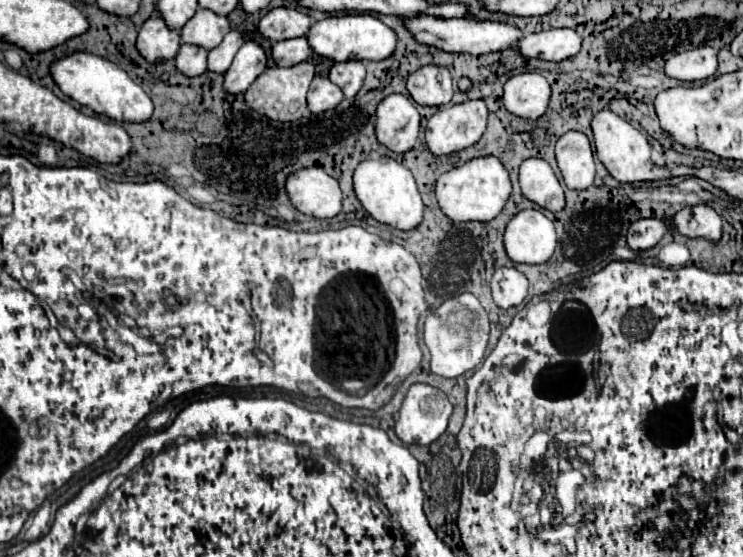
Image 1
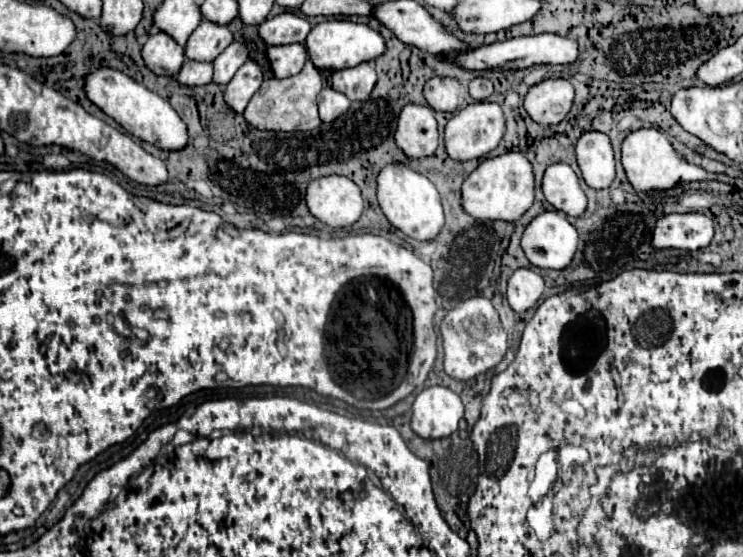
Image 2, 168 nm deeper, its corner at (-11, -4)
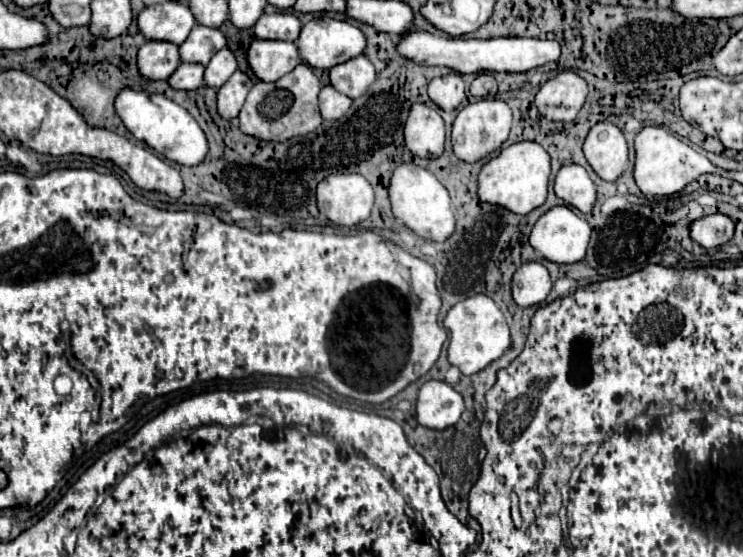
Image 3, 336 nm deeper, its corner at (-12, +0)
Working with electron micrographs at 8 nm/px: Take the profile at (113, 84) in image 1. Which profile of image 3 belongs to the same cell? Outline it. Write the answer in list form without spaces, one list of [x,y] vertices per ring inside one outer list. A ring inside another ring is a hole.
[[[124,87],[116,95],[116,113],[120,115],[122,123],[126,129],[140,141],[144,141],[148,147],[156,149],[170,161],[176,161],[180,165],[198,165],[206,153],[208,153],[208,143],[206,135],[200,129],[200,125],[194,121],[194,117],[174,101],[166,99],[164,95],[158,93],[148,93],[148,91],[136,91],[132,87]]]

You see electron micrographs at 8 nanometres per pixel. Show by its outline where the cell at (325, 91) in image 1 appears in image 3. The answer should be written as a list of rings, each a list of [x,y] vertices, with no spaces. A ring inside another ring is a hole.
[[[326,85],[320,91],[318,105],[320,105],[322,119],[340,119],[350,109],[352,99],[342,95],[342,93],[338,93],[332,85]]]

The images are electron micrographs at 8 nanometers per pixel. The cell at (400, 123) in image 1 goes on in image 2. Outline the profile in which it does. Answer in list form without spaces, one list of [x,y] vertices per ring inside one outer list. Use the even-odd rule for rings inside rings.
[[[407,105],[401,109],[395,141],[407,157],[429,157],[437,149],[435,111],[423,105]]]

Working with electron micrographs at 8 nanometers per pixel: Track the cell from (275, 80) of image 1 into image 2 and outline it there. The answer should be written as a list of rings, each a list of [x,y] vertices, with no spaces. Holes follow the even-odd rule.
[[[311,61],[305,67],[287,79],[267,79],[261,89],[249,101],[243,117],[245,121],[259,131],[311,131],[321,125],[317,115],[317,95],[323,87],[323,79]]]

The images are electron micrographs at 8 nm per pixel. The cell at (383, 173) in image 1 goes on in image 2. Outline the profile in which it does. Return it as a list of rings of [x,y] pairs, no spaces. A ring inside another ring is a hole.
[[[391,163],[379,173],[377,197],[379,197],[379,205],[385,213],[385,217],[389,219],[389,223],[417,241],[435,239],[445,225],[441,199],[439,199],[435,185],[425,175],[409,169],[407,165]]]

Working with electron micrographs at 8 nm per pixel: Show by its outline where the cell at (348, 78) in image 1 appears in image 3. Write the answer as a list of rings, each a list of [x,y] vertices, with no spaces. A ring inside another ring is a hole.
[[[358,55],[330,69],[330,83],[350,99],[360,97],[374,83],[374,67],[366,55]]]

